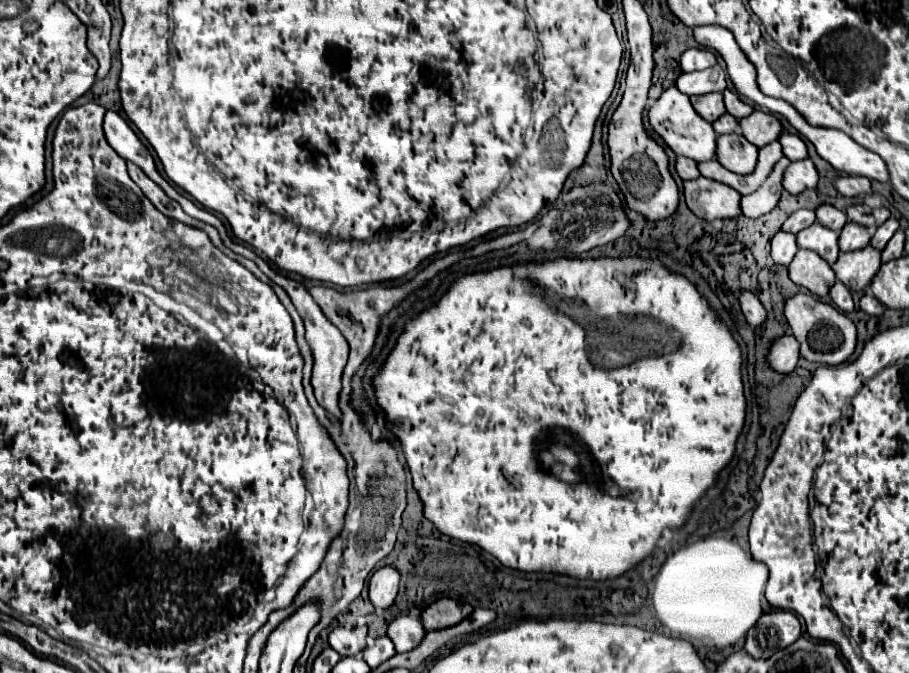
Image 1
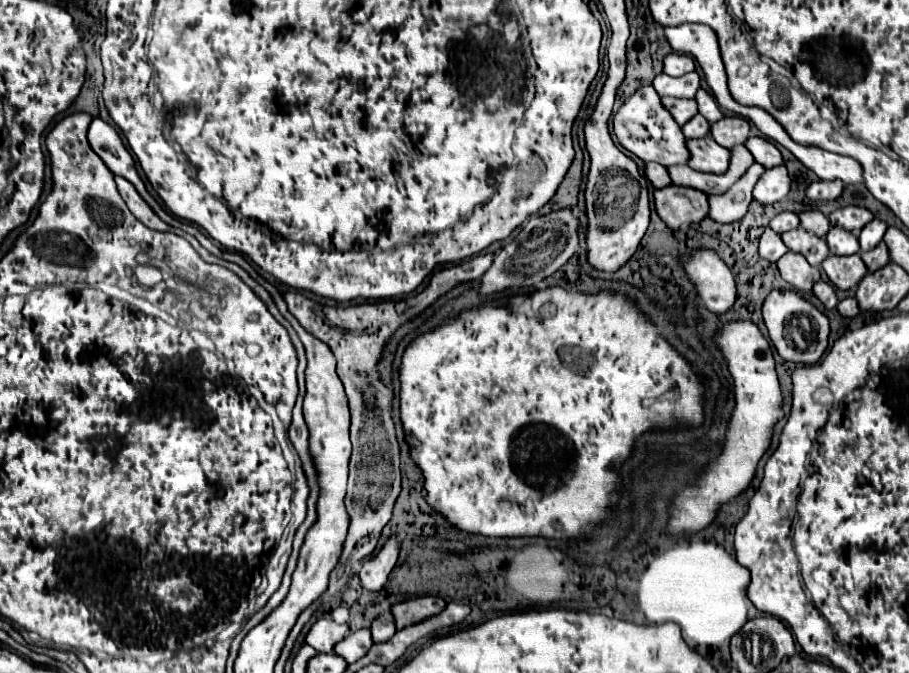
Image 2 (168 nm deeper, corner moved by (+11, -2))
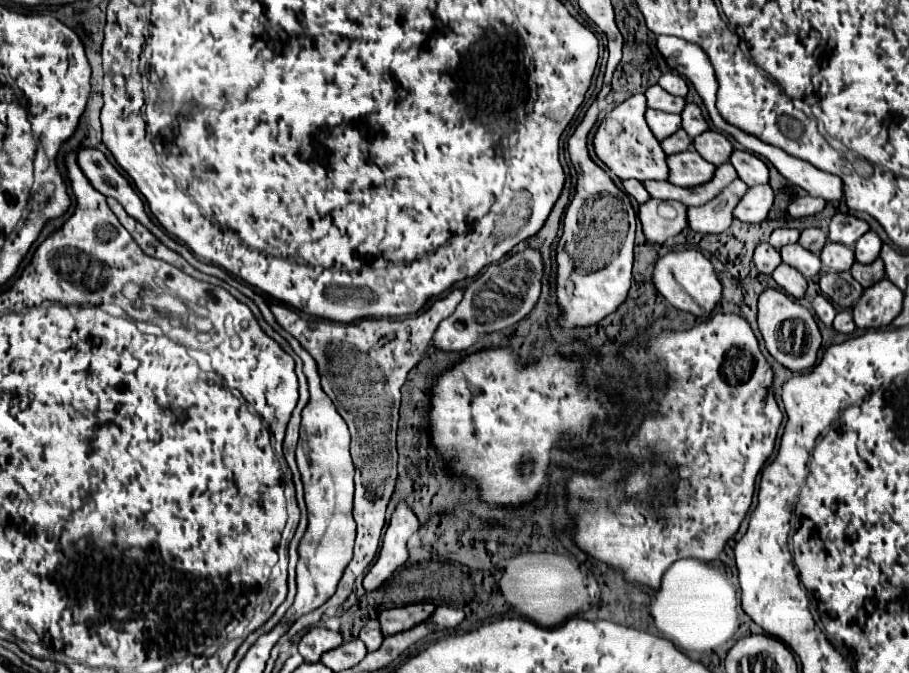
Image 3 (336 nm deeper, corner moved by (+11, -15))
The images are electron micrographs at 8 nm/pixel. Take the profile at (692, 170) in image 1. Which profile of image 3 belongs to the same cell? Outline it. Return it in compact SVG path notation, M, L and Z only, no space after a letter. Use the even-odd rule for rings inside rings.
M627 179L627 181L623 181L623 187L625 187L625 191L633 197L633 199L637 199L639 203L645 203L651 195L647 195L647 189L643 187L643 183L641 181L637 181L637 179Z

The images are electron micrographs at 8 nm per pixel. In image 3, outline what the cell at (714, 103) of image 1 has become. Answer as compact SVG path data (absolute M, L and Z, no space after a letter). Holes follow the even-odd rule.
M647 109L645 113L647 125L651 127L653 135L663 141L667 137L671 137L675 131L679 131L679 115L673 113L663 113L663 111L655 111L655 109Z

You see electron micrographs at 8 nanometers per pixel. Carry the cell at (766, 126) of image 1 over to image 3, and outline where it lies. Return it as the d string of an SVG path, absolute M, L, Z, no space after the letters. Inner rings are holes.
M705 131L703 135L693 139L693 147L697 153L713 165L723 165L729 161L733 145L725 133L719 131Z

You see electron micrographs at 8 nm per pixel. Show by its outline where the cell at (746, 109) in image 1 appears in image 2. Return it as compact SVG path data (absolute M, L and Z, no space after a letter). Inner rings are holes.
M697 90L697 94L695 94L695 100L697 100L697 110L699 110L699 114L701 116L705 116L711 124L713 122L717 122L719 118L723 118L723 112L719 110L719 106L717 106L717 102L711 98L711 94L707 92L707 90Z

